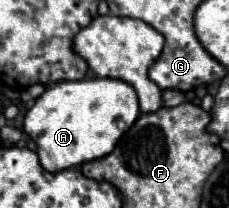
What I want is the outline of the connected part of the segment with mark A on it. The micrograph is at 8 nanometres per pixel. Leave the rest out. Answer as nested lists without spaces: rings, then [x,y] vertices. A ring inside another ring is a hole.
[[[92,78],[58,82],[44,90],[24,118],[24,132],[36,142],[44,170],[62,172],[104,158],[118,138],[140,118],[136,92],[124,80]]]

